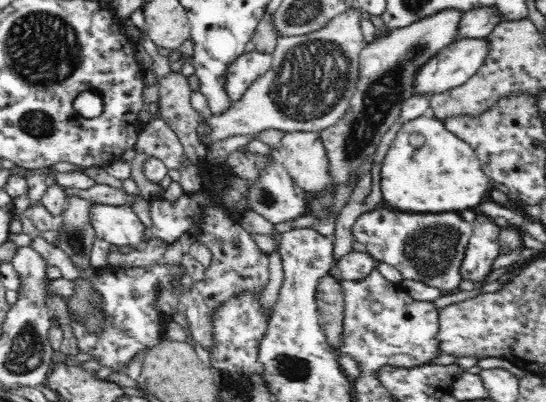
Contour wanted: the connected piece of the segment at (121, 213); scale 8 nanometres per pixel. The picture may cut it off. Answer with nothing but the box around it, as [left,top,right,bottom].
[88,203,145,252]

